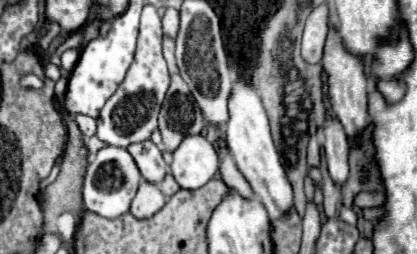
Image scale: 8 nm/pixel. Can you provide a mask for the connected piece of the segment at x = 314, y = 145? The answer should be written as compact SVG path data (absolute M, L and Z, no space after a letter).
M312 134L310 142L308 142L308 164L310 166L318 166L320 164L320 144L318 144L316 134Z

